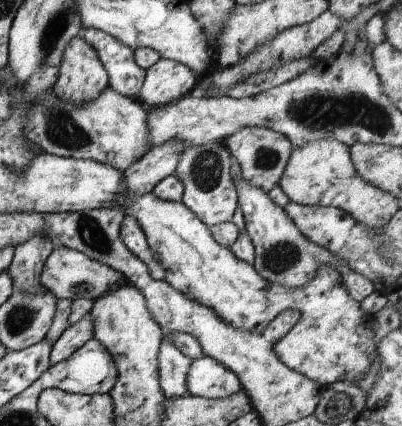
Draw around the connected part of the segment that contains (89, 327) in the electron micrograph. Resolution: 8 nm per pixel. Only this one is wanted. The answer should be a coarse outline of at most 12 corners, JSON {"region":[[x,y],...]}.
{"region":[[92,313],[71,324],[53,342],[51,365],[66,360],[94,338]]}

